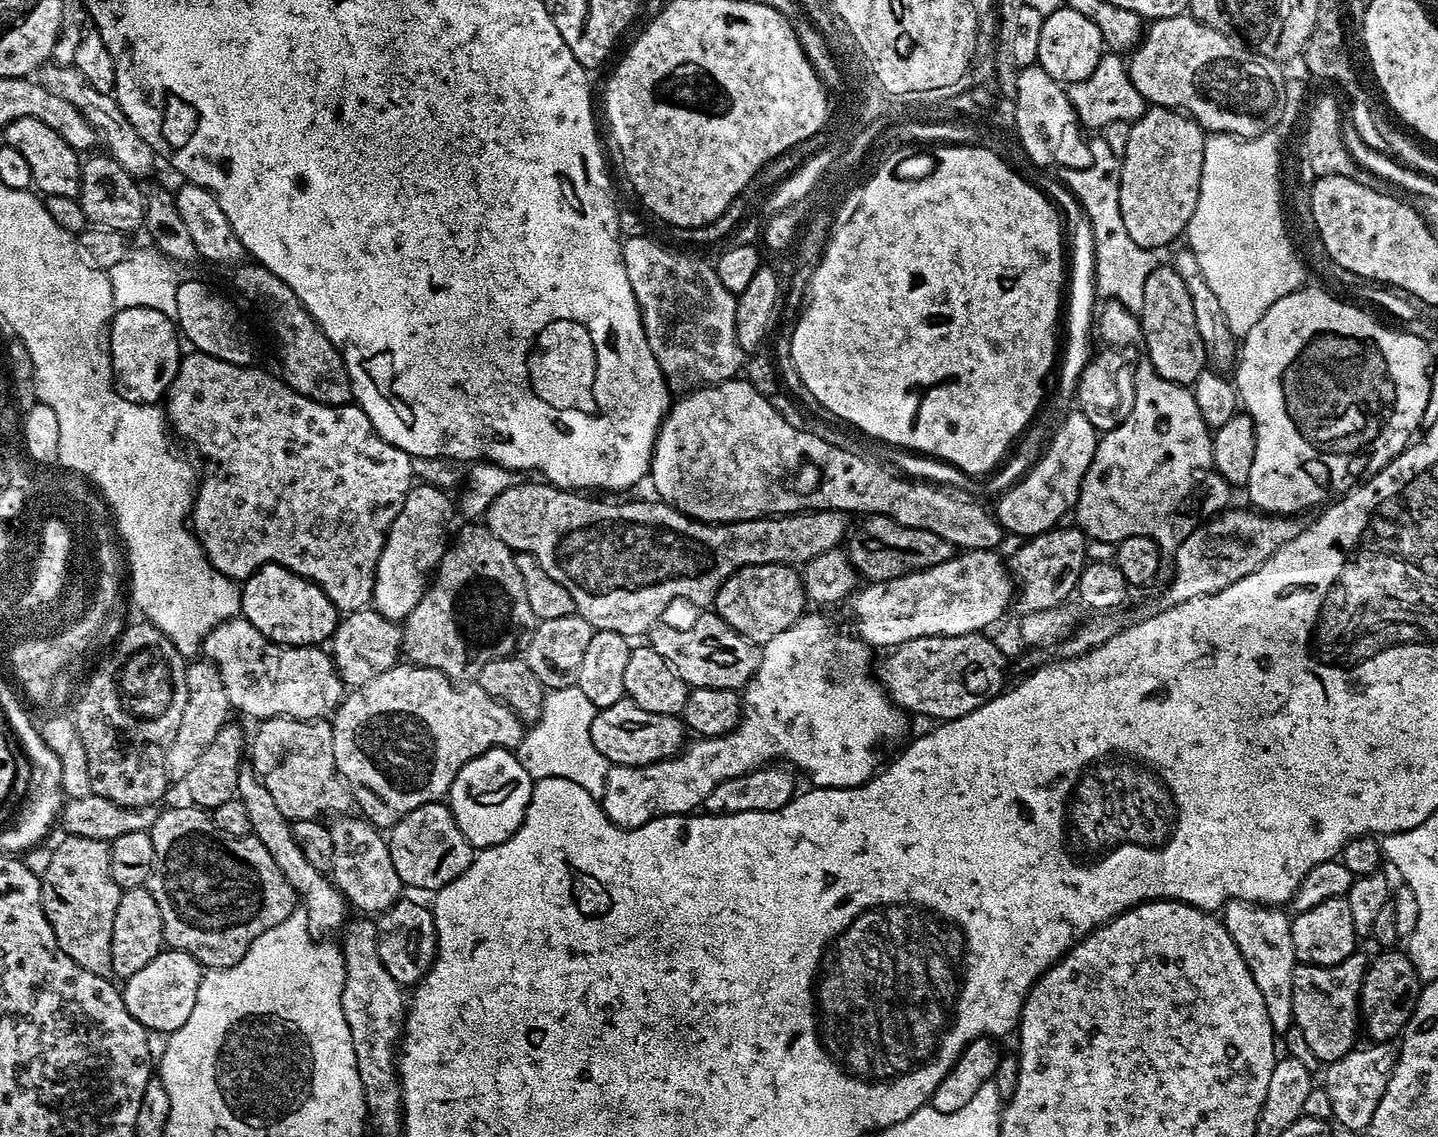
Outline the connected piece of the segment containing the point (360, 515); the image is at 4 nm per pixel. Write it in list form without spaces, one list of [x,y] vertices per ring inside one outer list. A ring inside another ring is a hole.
[[[192,350],[189,353],[189,356],[187,353],[181,359],[178,374],[168,387],[166,416],[175,435],[189,440],[204,455],[205,462],[209,464],[208,473],[205,476],[203,473],[199,477],[198,487],[194,492],[190,527],[196,539],[200,541],[204,555],[208,557],[213,568],[231,580],[243,582],[253,572],[258,571],[263,564],[281,564],[283,568],[290,569],[294,574],[307,580],[313,580],[326,594],[326,598],[330,598],[337,613],[347,614],[356,612],[359,608],[369,607],[372,603],[372,591],[380,551],[386,542],[394,518],[398,518],[398,510],[402,510],[402,502],[406,502],[408,491],[414,487],[413,457],[407,456],[405,452],[398,450],[398,446],[394,446],[390,441],[384,440],[377,432],[374,432],[370,418],[366,418],[363,408],[355,402],[338,406],[314,402],[295,392],[292,387],[284,383],[279,375],[271,376],[270,373],[263,372],[260,368],[252,368],[253,366],[222,362],[205,352]]]

